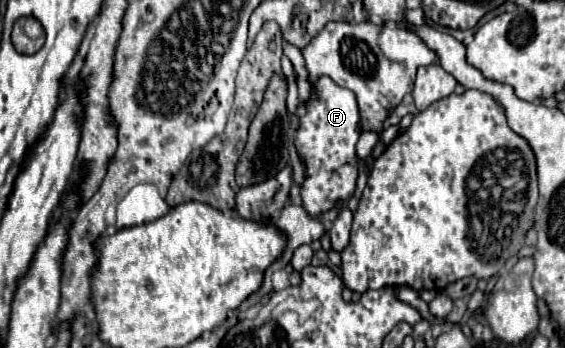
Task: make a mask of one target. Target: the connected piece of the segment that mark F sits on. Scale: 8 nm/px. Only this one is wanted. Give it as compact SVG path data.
M320 77L312 85L308 101L298 103L296 115L300 125L294 131L294 145L298 157L306 165L306 179L300 187L302 207L308 211L308 215L320 217L338 201L346 203L356 189L360 163L360 159L356 159L356 143L362 133L356 95L338 83L332 83L332 79Z

